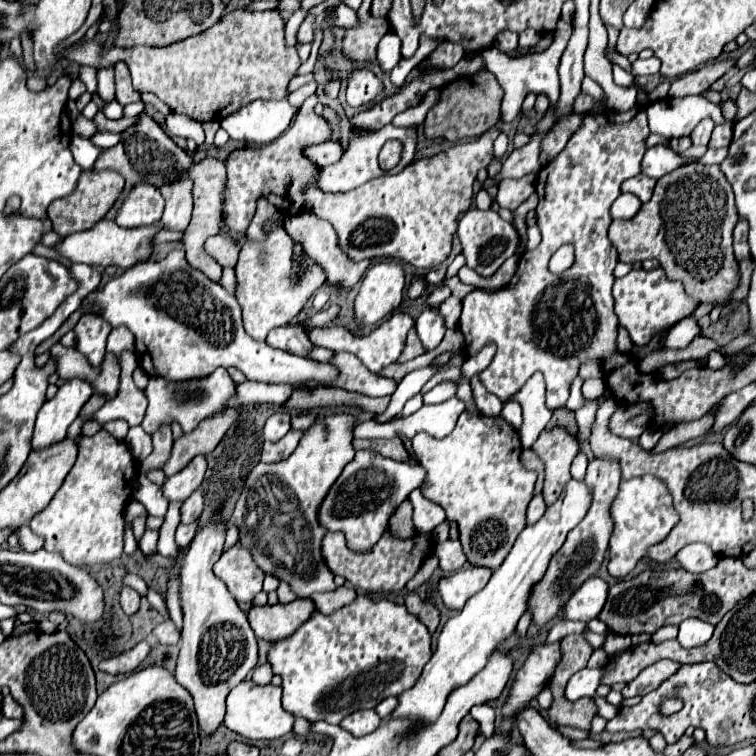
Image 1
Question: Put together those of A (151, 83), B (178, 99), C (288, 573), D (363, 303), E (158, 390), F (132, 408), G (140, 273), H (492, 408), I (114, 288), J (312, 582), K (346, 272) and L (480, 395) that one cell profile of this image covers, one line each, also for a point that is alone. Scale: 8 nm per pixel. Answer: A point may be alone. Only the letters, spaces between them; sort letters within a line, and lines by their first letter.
A B
C J
D
E
F
G I
H L
K

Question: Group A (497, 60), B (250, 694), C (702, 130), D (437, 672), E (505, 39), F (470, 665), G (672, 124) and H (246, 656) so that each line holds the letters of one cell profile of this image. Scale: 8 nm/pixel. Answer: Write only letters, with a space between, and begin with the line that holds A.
A
B
C
D F
E
G
H

